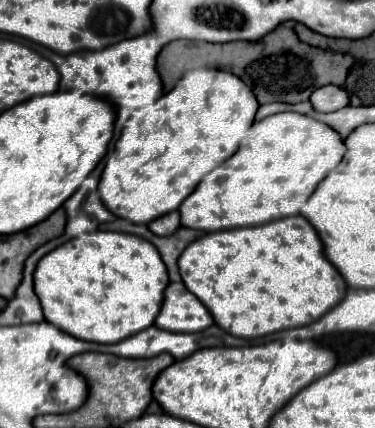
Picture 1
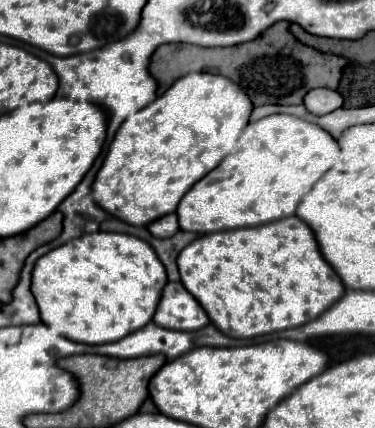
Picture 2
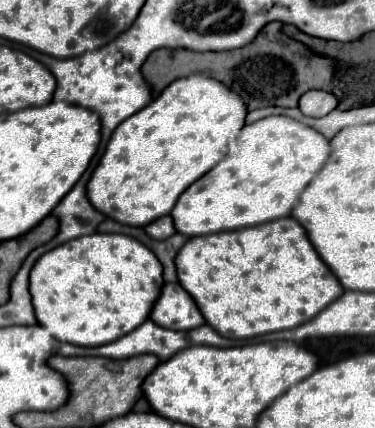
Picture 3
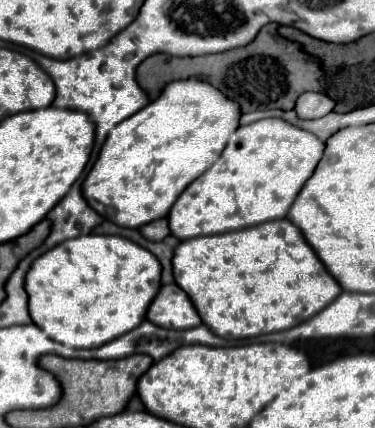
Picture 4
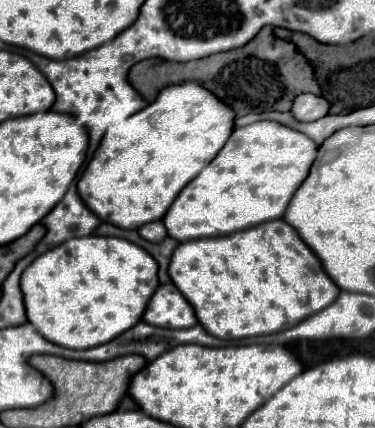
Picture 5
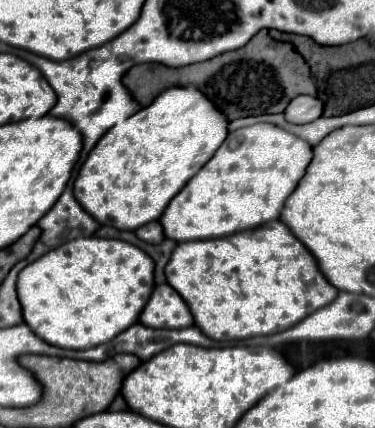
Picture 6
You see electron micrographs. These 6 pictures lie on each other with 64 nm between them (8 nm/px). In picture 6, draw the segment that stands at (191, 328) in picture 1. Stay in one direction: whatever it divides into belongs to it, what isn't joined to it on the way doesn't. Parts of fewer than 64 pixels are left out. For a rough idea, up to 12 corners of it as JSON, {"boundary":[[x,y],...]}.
{"boundary":[[170,284],[154,288],[140,322],[188,328],[190,308]]}

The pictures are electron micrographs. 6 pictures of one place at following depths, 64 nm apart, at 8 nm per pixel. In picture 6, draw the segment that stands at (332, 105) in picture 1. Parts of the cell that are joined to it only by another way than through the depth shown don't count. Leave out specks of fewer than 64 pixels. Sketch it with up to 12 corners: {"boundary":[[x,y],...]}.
{"boundary":[[296,96],[284,116],[292,124],[320,118],[324,104],[314,96]]}

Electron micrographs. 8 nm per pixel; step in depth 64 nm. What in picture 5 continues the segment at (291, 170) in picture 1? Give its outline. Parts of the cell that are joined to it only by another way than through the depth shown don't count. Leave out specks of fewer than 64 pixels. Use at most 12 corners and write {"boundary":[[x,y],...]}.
{"boundary":[[236,128],[164,216],[180,242],[282,218],[318,144]]}

